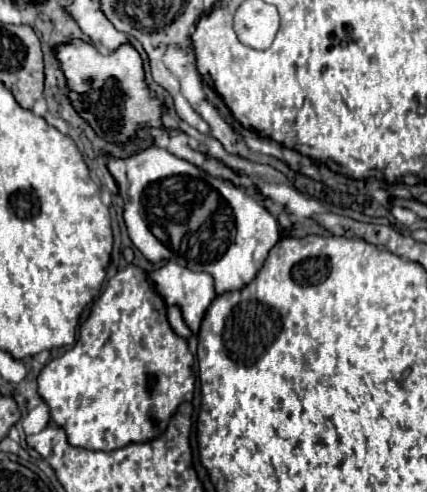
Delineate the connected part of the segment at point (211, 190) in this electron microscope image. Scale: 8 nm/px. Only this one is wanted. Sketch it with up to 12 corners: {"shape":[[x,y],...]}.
{"shape":[[150,146],[106,156],[152,264],[186,236],[216,294],[254,280],[278,222]]}

